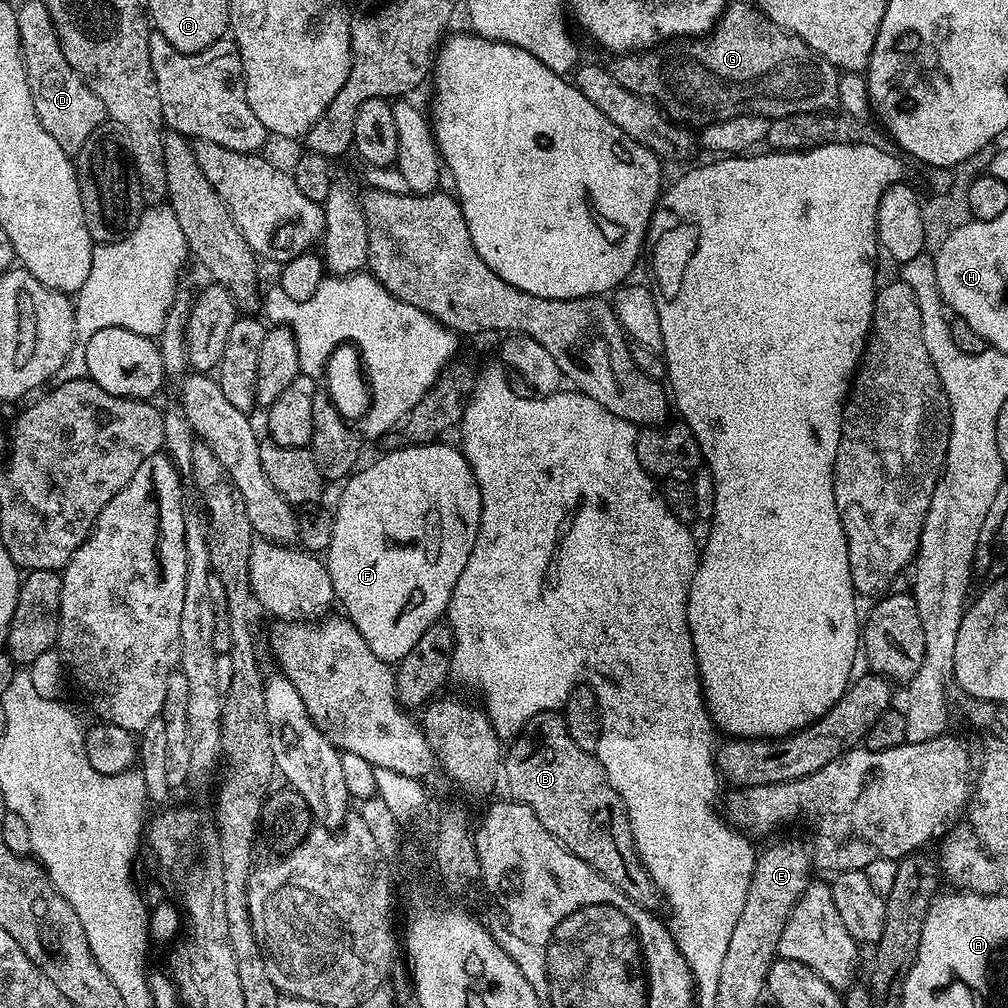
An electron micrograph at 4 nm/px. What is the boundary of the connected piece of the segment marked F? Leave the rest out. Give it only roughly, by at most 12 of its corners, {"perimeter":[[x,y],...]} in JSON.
{"perimeter":[[444,443],[343,481],[326,552],[381,654],[447,613],[480,487]]}

